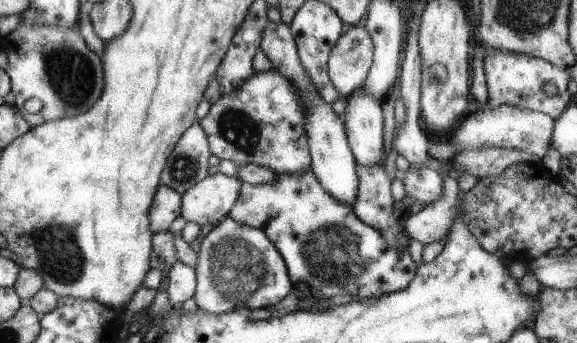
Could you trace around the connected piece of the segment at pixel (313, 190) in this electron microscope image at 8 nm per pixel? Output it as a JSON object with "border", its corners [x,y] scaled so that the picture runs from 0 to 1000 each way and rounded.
{"border":[[[537,493],[523,510],[482,510],[482,528],[461,539],[421,534],[412,592],[395,621],[419,656],[461,673],[464,694],[497,761],[504,822],[541,831],[551,854],[575,878],[584,860],[610,860],[620,872],[657,866],[705,840],[719,813],[721,767],[705,726],[679,726],[671,714],[664,679],[638,659],[615,624],[607,598],[582,586],[553,534]]]}

